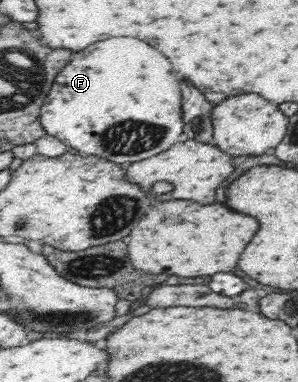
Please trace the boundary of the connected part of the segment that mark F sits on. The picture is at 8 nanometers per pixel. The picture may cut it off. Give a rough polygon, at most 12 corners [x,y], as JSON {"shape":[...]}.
{"shape":[[104,40],[62,68],[48,135],[127,166],[183,138],[170,60]]}

